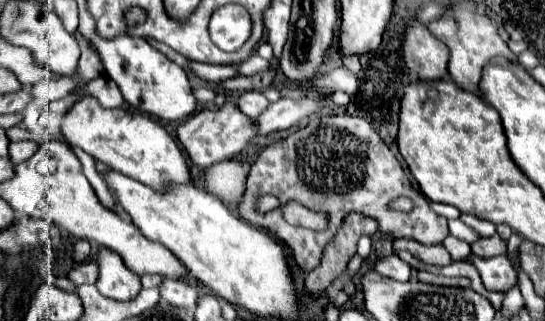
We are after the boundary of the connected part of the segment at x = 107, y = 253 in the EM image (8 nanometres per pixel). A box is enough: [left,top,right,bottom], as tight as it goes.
[97,250,141,302]

